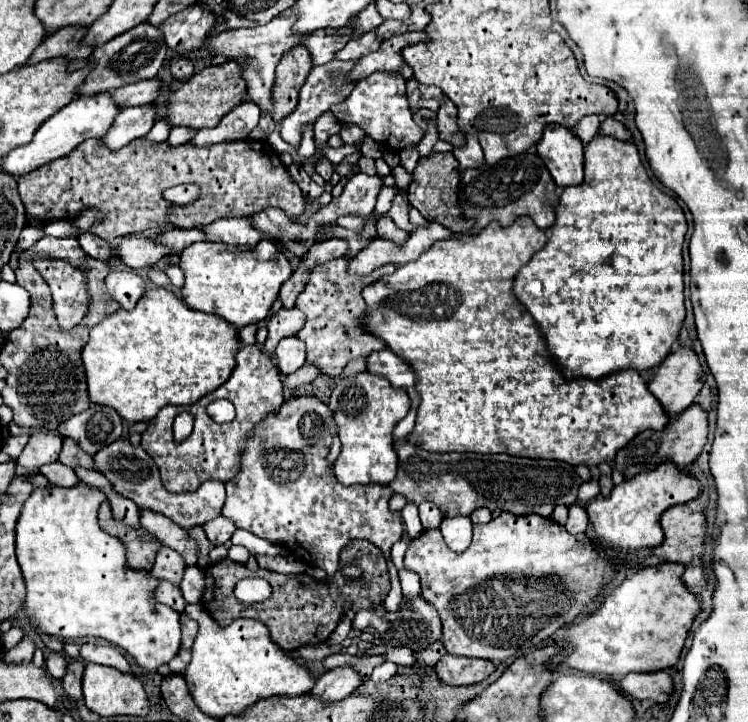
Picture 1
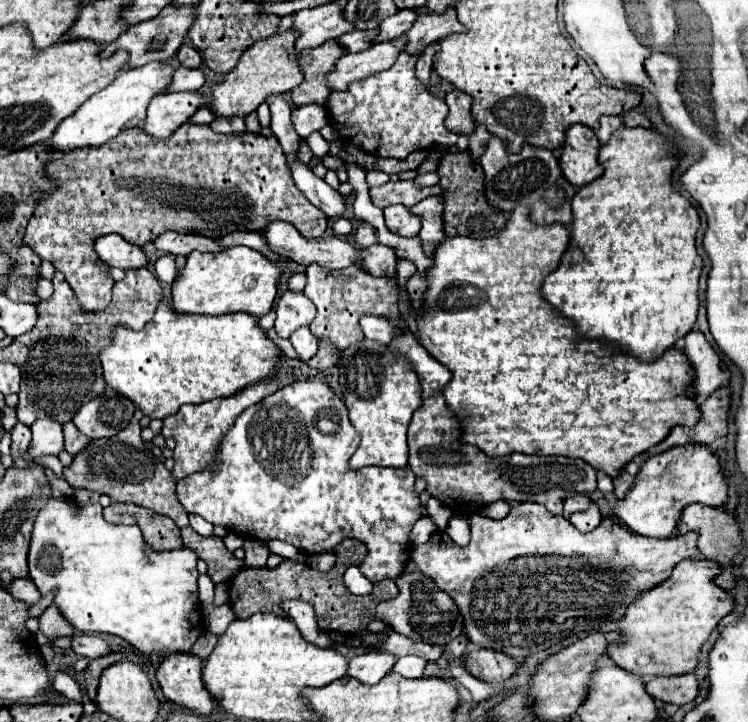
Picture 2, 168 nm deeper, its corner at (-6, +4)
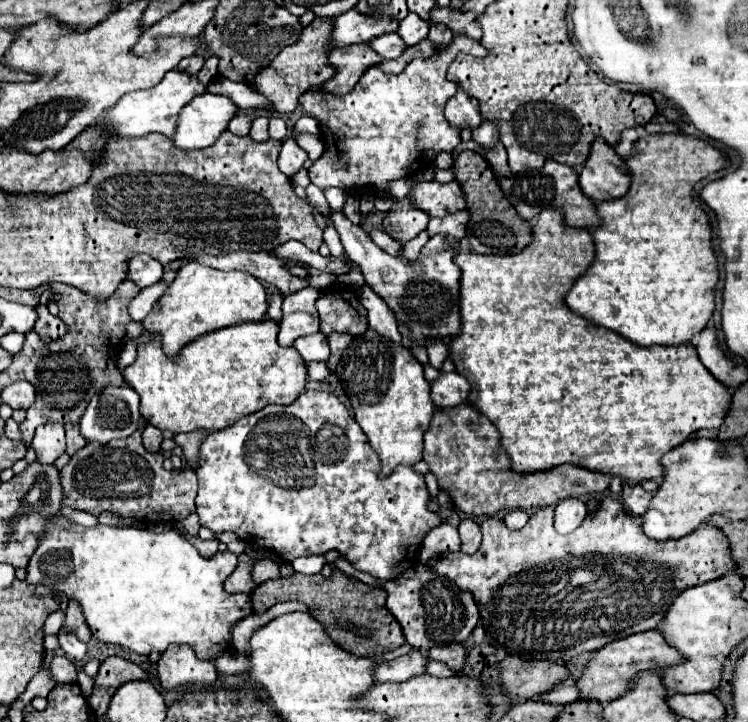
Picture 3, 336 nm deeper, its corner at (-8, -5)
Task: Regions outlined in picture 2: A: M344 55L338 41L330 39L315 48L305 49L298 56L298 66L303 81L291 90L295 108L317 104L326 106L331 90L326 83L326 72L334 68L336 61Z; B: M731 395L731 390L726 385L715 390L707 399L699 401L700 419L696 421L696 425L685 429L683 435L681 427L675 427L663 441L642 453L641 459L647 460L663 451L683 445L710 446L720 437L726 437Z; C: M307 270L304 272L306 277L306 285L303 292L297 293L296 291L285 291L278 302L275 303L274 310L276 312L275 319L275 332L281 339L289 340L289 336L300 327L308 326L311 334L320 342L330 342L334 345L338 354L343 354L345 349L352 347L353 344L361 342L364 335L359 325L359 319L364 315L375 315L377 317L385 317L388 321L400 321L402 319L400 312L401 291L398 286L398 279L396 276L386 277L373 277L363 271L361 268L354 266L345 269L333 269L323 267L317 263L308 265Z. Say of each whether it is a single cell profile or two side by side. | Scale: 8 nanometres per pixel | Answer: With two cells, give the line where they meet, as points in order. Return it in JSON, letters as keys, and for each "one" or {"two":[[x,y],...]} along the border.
{"A":"one","B":"one","C":{"two":[[301,292],[312,302],[315,308],[315,314],[308,325]]}}

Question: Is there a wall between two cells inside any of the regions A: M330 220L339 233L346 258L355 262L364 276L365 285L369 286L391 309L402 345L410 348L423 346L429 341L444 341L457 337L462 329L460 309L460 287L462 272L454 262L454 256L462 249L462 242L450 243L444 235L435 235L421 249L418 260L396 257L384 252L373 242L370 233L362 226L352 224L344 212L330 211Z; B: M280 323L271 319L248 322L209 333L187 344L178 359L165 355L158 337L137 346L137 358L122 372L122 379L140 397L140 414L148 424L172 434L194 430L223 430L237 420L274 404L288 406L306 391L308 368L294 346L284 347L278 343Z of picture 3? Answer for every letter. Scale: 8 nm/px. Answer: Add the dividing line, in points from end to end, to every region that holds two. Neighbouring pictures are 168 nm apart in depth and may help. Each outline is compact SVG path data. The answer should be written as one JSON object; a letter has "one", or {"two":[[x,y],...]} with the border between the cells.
{"A":"one","B":"one"}

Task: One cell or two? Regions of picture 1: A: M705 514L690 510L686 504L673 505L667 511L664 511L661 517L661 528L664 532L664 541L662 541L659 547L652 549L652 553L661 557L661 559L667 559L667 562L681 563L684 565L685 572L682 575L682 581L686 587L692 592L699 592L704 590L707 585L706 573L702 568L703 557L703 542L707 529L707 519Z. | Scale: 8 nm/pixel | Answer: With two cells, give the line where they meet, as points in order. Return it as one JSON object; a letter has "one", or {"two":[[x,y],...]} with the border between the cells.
{"A":"one"}

